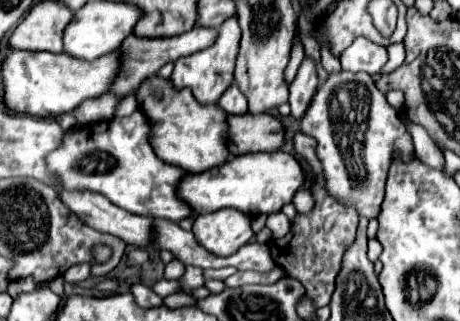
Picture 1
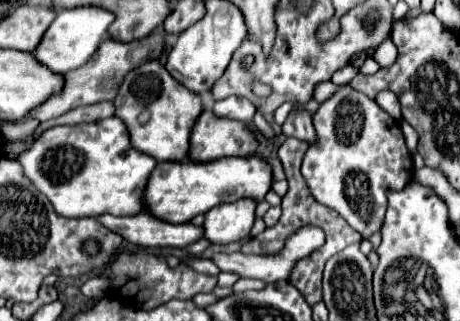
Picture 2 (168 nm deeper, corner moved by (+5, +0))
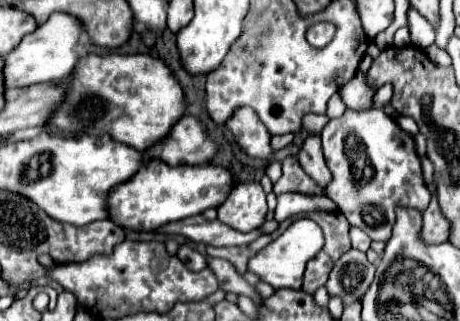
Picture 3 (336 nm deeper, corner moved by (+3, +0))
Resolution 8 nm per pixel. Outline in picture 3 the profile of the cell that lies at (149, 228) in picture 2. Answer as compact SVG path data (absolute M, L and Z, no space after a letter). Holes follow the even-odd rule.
M203 214L191 216L173 224L167 224L159 228L159 232L173 232L173 234L183 234L195 242L211 244L211 246L243 246L251 244L259 236L263 236L263 230L251 230L247 234L233 230L231 226L225 226L221 220L207 220Z

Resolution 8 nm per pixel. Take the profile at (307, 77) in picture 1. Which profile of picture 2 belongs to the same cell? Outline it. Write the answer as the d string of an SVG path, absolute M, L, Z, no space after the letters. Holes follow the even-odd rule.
M303 108L291 110L281 128L283 128L285 136L295 136L299 140L307 140L309 144L315 142L315 130L311 124L311 112L309 110L303 110Z

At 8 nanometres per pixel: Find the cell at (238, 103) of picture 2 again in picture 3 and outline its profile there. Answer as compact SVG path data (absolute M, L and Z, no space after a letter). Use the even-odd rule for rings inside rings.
M251 108L237 110L225 124L229 132L233 134L237 146L249 156L249 158L259 158L259 160L269 160L267 164L267 176L271 182L277 182L281 176L281 162L273 160L273 148L271 148L271 134L259 122L259 116Z

